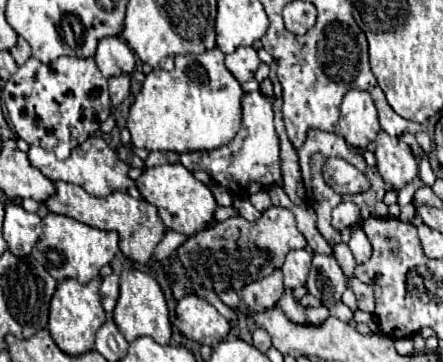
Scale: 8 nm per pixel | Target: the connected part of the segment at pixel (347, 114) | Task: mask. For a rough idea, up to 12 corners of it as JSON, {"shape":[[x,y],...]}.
{"shape":[[367,91],[345,93],[341,135],[367,147],[381,129]]}

